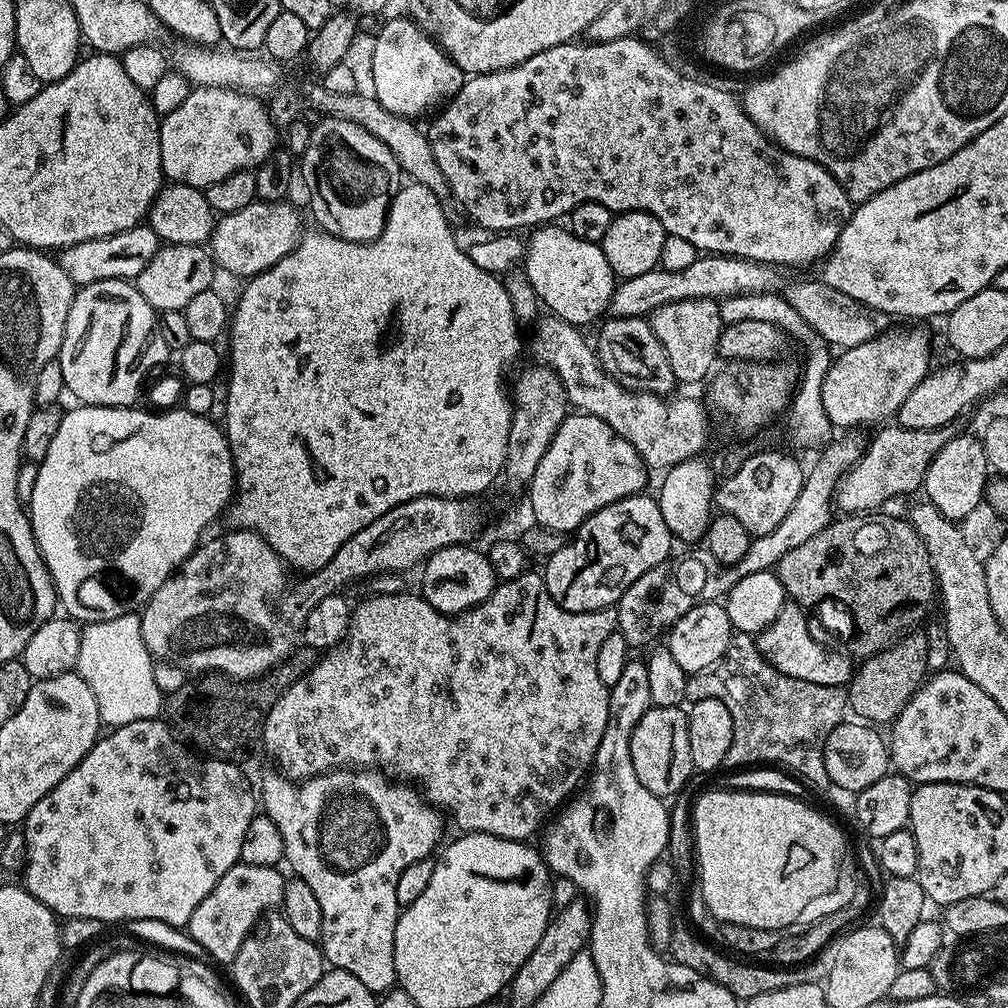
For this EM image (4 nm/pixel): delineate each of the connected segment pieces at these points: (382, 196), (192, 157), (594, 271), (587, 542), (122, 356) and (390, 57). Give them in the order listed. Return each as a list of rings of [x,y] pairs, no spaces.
[[[333,116],[317,121],[312,124],[310,146],[306,146],[306,154],[298,160],[304,180],[312,191],[308,196],[312,216],[320,223],[317,225],[321,232],[329,232],[346,242],[369,244],[382,234],[388,208],[400,193],[400,163],[386,142],[378,142],[378,138],[362,130],[362,126]]]
[[[193,87],[192,93],[178,106],[178,110],[170,110],[160,121],[160,145],[162,146],[162,170],[165,177],[173,184],[185,184],[191,188],[205,189],[214,182],[222,182],[222,178],[230,178],[230,174],[235,172],[246,172],[255,170],[262,164],[267,164],[272,153],[278,148],[278,129],[273,124],[268,113],[265,101],[259,95],[249,94],[247,92],[236,92],[232,88],[198,88]]]
[[[552,222],[537,227],[527,237],[522,275],[534,286],[534,294],[551,315],[577,326],[595,325],[608,312],[608,303],[618,283],[599,244],[586,242],[567,227]]]
[[[648,494],[638,496],[627,496],[602,510],[598,510],[586,522],[577,528],[569,544],[564,544],[548,560],[548,565],[542,568],[544,585],[562,606],[571,612],[593,612],[603,608],[611,608],[619,604],[624,591],[630,587],[635,580],[642,578],[646,570],[664,563],[673,555],[672,544],[674,537],[666,526],[666,518],[662,518],[659,499],[648,497]]]
[[[103,280],[85,284],[79,289],[66,316],[66,334],[62,338],[60,355],[64,387],[77,396],[84,406],[102,408],[126,408],[137,403],[136,395],[141,395],[144,375],[155,364],[164,364],[170,357],[170,350],[160,333],[160,321],[155,308],[142,298],[135,283],[127,280]]]
[[[410,18],[384,22],[381,32],[371,41],[372,44],[372,88],[375,98],[390,110],[390,114],[398,114],[409,118],[420,118],[423,112],[432,107],[443,105],[458,94],[464,84],[466,74],[435,42],[432,41]]]

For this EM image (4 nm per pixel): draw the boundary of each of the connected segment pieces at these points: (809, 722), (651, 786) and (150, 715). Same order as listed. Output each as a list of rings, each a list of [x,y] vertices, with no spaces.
[[[748,634],[733,635],[724,657],[706,672],[693,672],[686,682],[686,697],[695,702],[715,698],[730,710],[734,738],[726,750],[723,767],[744,768],[747,764],[781,764],[809,780],[816,788],[829,787],[824,765],[824,743],[830,732],[820,728],[820,704],[808,708],[808,688],[814,682],[802,682],[782,674],[758,650]]]
[[[653,706],[646,710],[646,714],[642,714],[642,718],[630,734],[630,762],[634,762],[634,774],[638,774],[638,782],[642,782],[642,786],[646,786],[650,794],[661,798],[674,795],[691,776],[694,776],[687,711],[680,706]]]
[[[131,612],[118,618],[84,624],[80,636],[81,649],[78,650],[75,671],[80,673],[86,686],[94,690],[101,725],[113,729],[130,722],[157,719],[162,712],[162,693],[154,682],[157,665],[146,650],[139,615]]]

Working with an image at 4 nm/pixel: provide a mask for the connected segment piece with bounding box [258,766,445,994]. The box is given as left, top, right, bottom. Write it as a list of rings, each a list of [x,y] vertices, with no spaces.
[[[351,766],[334,768],[321,776],[299,782],[272,770],[261,782],[260,788],[258,784],[258,800],[263,815],[268,816],[282,833],[286,864],[296,871],[293,873],[298,879],[314,890],[318,906],[322,906],[322,934],[318,943],[325,961],[332,968],[354,974],[354,978],[358,978],[358,982],[374,994],[391,992],[397,987],[394,930],[402,911],[394,889],[398,886],[402,870],[406,870],[410,862],[429,859],[437,851],[441,843],[440,831],[445,824],[441,813],[415,787],[393,782],[382,772],[357,770]]]

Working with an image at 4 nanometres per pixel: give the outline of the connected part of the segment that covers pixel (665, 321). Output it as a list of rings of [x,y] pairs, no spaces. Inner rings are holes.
[[[679,300],[650,313],[654,334],[658,334],[658,342],[662,342],[666,358],[670,358],[670,370],[674,370],[681,385],[696,384],[713,371],[712,363],[718,360],[718,338],[725,326],[720,309],[721,305],[714,300]]]

